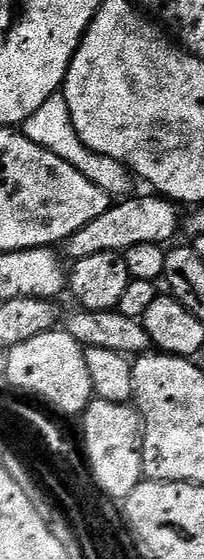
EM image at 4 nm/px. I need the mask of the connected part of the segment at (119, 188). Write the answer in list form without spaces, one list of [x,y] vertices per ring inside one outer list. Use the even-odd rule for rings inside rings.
[[[56,94],[41,102],[41,106],[37,106],[37,110],[33,110],[33,114],[29,114],[29,118],[23,121],[21,131],[25,138],[29,138],[29,142],[37,142],[37,146],[49,150],[49,154],[57,154],[57,158],[65,158],[65,162],[69,162],[73,170],[85,174],[89,182],[101,186],[101,190],[105,190],[111,197],[127,198],[132,195],[131,169],[105,154],[97,154],[92,148],[85,146],[85,142],[81,142],[73,126],[73,118],[69,114],[69,102],[62,94]]]

